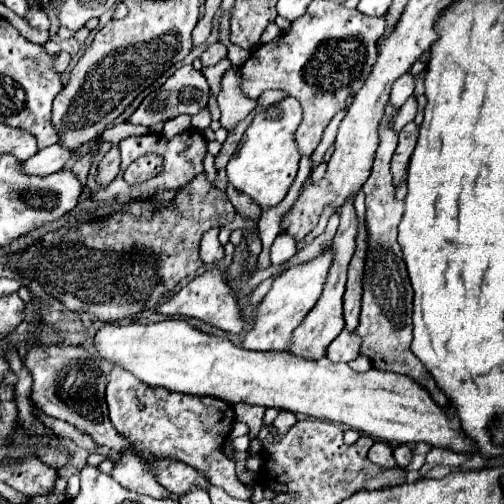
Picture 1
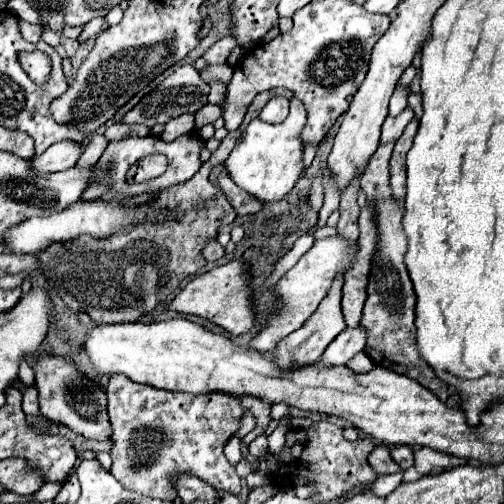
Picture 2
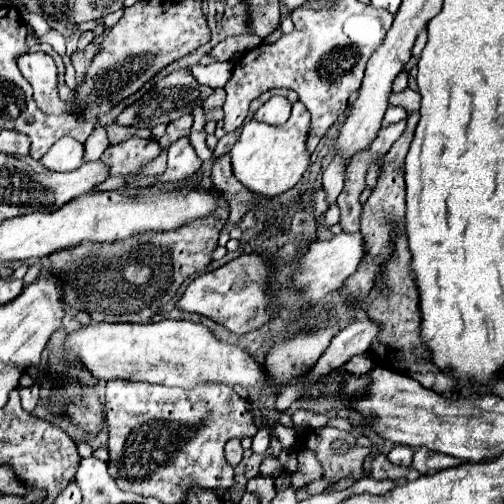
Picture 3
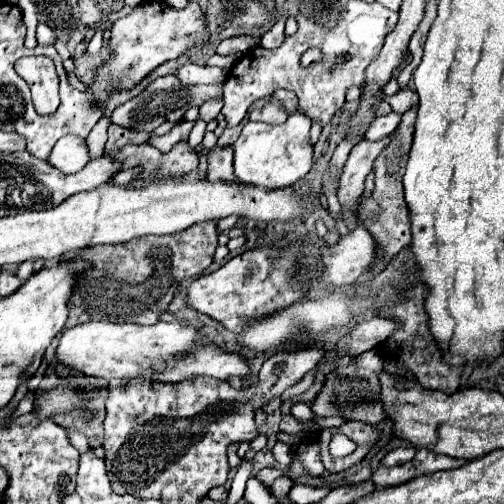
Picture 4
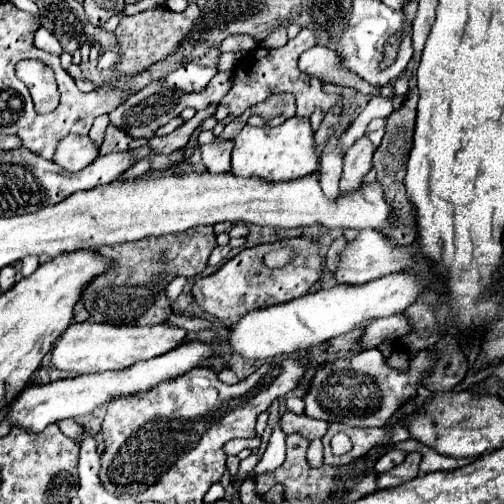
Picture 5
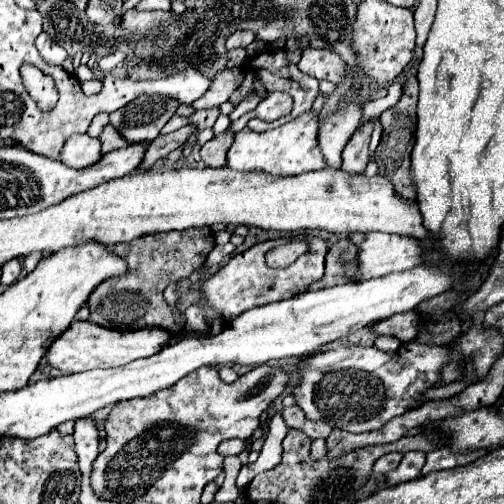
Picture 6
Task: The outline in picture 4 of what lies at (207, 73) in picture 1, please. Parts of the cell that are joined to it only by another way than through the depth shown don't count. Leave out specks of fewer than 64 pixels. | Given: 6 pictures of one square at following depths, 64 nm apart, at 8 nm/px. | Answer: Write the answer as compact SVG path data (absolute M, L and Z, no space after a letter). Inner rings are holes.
M223 96L210 99L200 107L200 119L208 123L215 119L223 107Z

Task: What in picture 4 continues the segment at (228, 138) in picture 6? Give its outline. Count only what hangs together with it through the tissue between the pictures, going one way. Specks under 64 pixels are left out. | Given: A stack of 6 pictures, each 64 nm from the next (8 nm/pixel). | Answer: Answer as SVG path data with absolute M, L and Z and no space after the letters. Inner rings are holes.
M214 148L208 152L208 180L224 180L234 182L234 170L232 170L232 148Z

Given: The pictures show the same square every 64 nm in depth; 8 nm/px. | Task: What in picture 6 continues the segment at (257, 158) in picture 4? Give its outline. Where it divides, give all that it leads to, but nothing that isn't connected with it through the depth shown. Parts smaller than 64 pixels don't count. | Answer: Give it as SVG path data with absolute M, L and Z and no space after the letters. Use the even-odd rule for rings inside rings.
M306 112L304 116L298 116L266 132L254 132L250 128L244 128L234 136L234 144L228 150L228 166L238 172L260 170L272 176L296 176L302 172L320 170L324 168L324 160L318 148L316 134L318 134L318 120L314 118L312 112Z

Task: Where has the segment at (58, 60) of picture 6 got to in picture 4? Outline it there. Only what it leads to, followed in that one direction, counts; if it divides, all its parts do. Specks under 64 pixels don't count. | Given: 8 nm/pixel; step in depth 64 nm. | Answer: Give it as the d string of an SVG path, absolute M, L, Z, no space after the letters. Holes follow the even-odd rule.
M38 22L38 26L36 26L36 38L38 38L38 44L48 44L48 46L52 46L56 34L52 32L52 28L50 28L48 24Z

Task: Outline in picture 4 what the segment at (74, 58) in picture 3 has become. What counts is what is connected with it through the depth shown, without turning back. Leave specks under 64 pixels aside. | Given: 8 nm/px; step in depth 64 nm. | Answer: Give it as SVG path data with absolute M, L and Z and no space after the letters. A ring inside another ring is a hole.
M102 48L98 55L92 56L88 52L85 52L78 59L74 59L74 73L76 76L87 83L92 84L94 72L102 61L108 59L109 51L106 48Z

